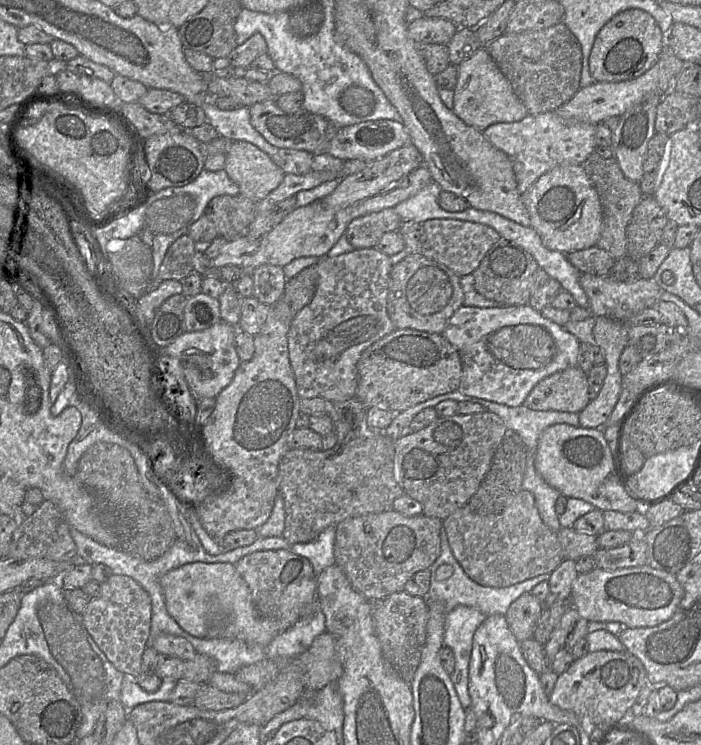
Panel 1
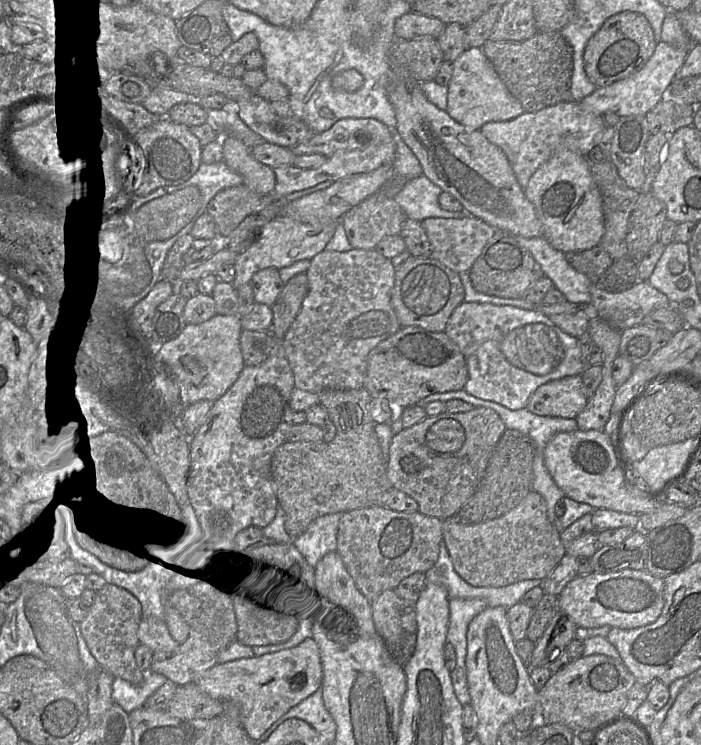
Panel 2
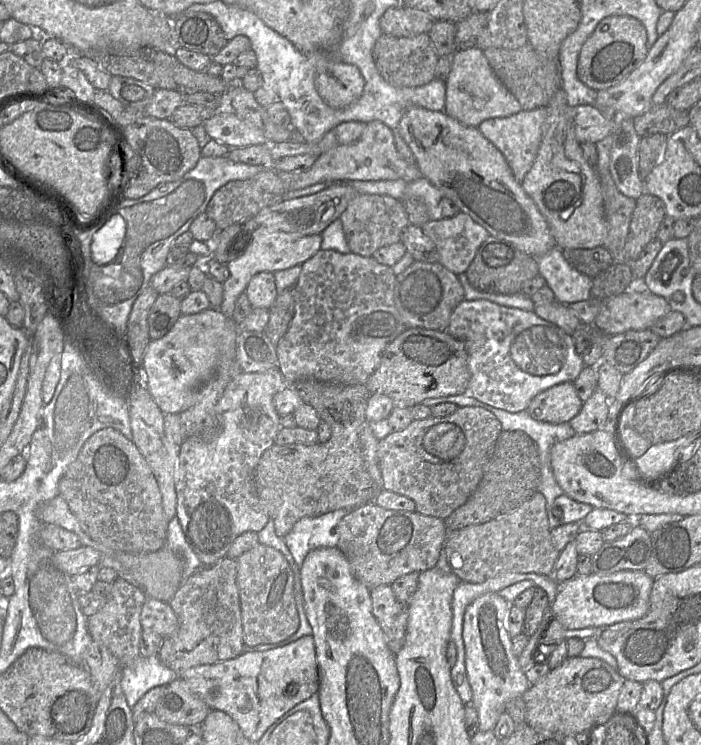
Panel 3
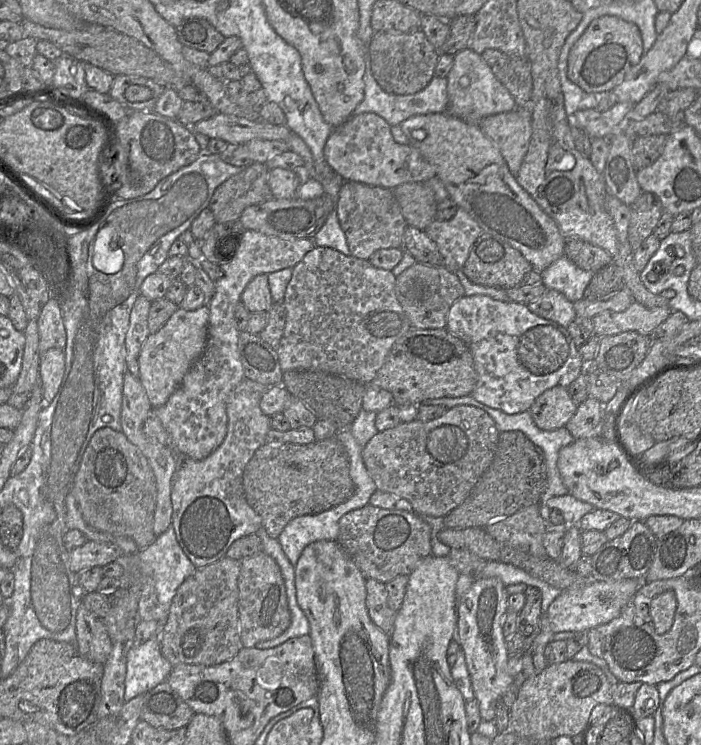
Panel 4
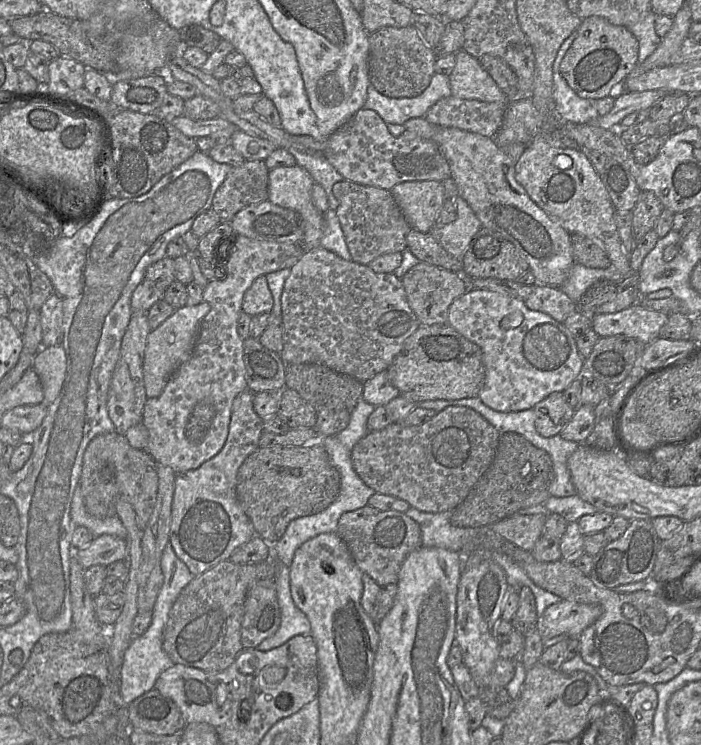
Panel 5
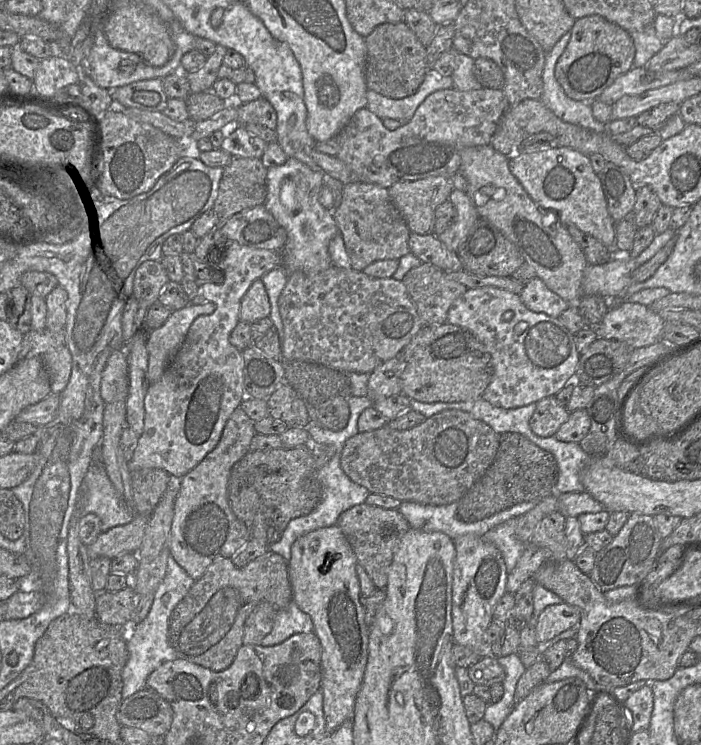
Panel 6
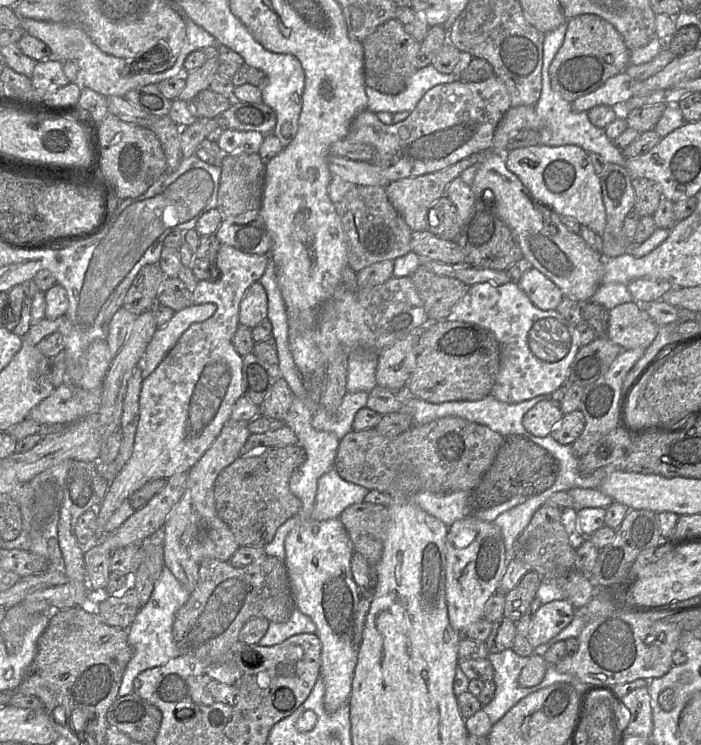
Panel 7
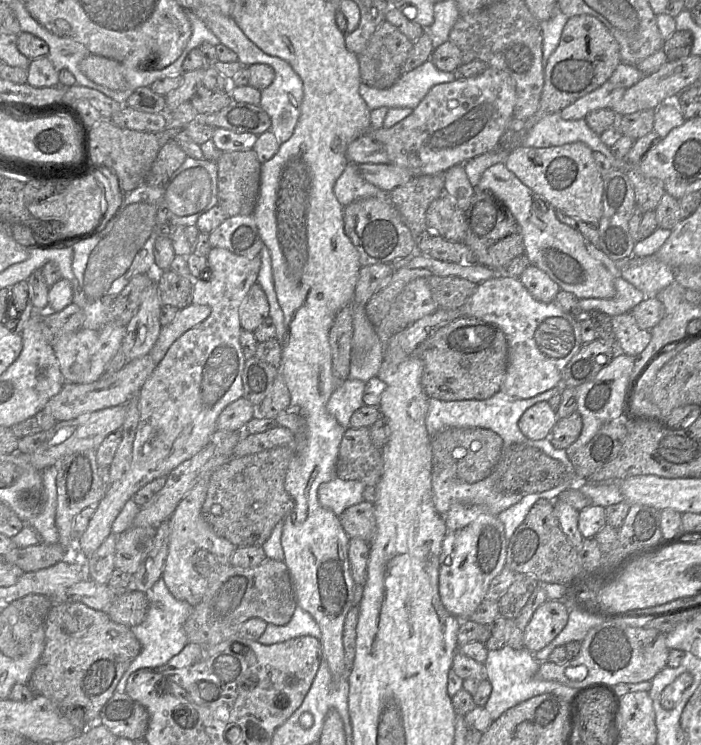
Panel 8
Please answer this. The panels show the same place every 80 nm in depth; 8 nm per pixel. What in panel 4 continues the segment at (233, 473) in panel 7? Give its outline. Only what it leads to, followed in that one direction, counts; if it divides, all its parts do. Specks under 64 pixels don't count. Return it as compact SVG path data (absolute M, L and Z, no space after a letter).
M336 437L309 444L264 444L256 450L243 473L243 490L250 507L259 515L267 534L277 539L294 518L314 515L347 501L355 491L349 473L350 463L343 445Z

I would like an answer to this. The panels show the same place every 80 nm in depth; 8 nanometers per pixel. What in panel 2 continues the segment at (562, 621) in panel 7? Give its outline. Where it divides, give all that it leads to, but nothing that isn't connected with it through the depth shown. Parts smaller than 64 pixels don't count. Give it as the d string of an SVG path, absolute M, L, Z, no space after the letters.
M623 569L611 573L592 572L576 576L558 596L559 610L578 628L602 626L634 629L655 622L661 615L664 582L643 570Z

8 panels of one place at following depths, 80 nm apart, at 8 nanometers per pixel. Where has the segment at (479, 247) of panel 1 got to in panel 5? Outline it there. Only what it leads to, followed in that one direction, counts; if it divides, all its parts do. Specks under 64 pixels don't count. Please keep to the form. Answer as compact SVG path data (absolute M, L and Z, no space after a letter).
M457 195L454 203L457 209L456 220L443 226L435 225L429 233L448 253L462 261L469 243L482 224L462 197Z

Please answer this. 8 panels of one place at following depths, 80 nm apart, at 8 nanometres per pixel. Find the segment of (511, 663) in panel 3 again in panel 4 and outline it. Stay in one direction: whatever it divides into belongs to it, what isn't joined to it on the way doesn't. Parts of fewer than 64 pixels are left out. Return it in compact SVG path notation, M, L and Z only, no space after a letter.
M497 577L478 578L458 600L457 633L470 675L474 698L479 703L481 719L494 721L495 702L508 691L514 677L507 672L509 655L503 635L503 618L507 614L506 586Z

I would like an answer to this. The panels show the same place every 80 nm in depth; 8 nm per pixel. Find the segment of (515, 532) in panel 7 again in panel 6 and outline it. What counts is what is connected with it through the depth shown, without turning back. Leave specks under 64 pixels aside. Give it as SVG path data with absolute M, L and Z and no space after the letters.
M511 518L482 536L501 552L508 573L514 569L526 546L516 537L516 527L517 518Z

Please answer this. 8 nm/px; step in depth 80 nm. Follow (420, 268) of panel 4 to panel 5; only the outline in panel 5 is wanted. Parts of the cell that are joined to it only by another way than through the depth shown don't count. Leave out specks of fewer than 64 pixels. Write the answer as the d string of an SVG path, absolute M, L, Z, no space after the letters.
M418 262L401 278L407 301L420 325L447 323L449 307L466 290L465 283L457 272L446 270L425 262Z

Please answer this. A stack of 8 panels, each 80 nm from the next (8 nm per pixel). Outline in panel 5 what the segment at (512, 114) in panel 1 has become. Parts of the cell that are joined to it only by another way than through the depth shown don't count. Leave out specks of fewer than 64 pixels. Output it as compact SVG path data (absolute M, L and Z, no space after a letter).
M464 50L455 53L455 67L449 75L451 95L460 99L509 103L479 60Z

